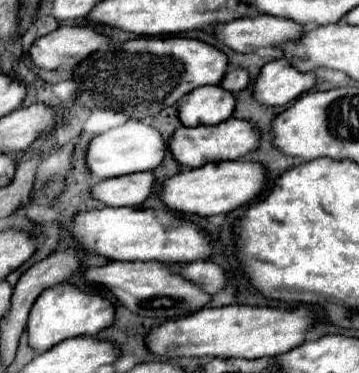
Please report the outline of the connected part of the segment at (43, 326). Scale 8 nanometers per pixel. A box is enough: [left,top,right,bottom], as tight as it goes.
[27,285,113,353]

